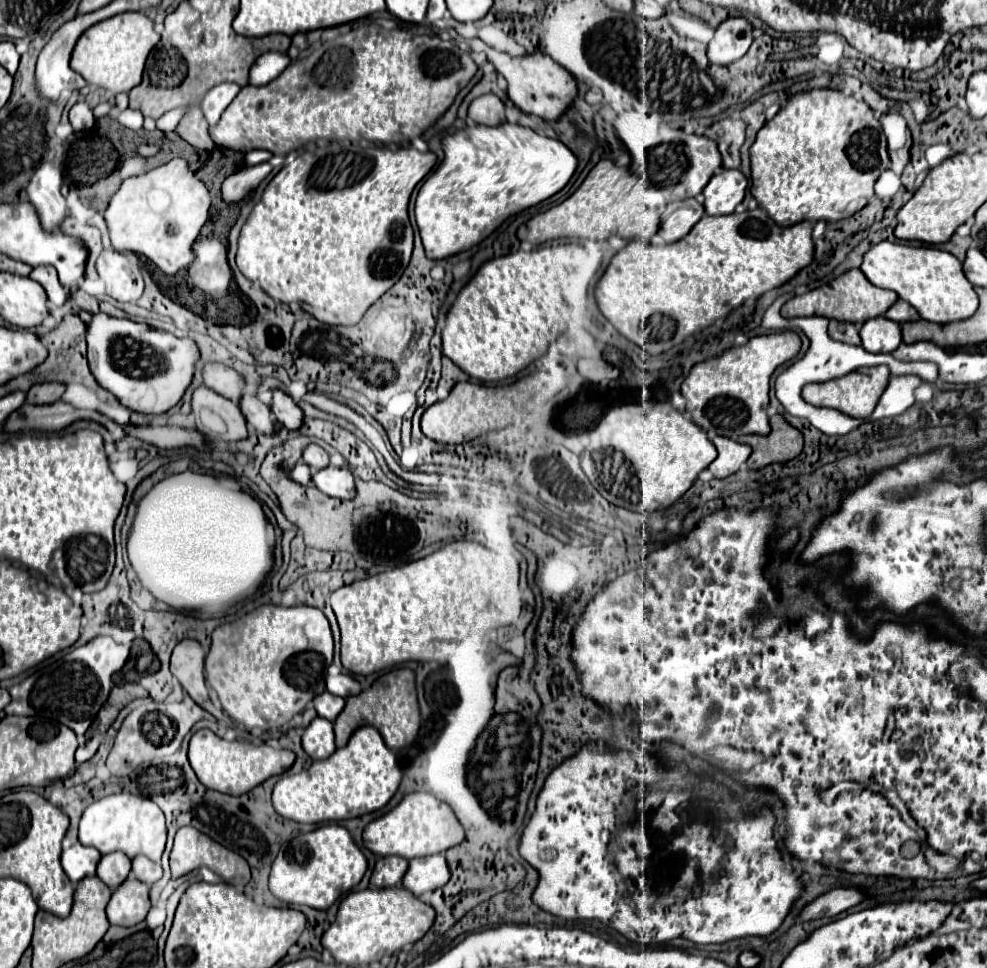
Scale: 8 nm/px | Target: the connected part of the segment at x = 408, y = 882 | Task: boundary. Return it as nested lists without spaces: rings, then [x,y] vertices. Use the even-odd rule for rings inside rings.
[[[429,855],[409,861],[409,869],[403,877],[403,887],[409,889],[415,897],[425,891],[433,891],[449,881],[449,867],[445,855]]]

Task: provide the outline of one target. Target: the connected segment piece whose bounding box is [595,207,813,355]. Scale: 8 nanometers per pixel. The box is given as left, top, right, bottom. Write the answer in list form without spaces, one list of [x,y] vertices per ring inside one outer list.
[[[761,207],[731,213],[721,217],[703,215],[703,221],[691,229],[683,241],[671,245],[647,245],[641,239],[633,239],[623,247],[609,263],[607,271],[595,287],[595,299],[599,311],[607,321],[629,341],[637,343],[643,351],[651,355],[661,355],[671,347],[679,345],[683,337],[695,333],[699,327],[713,325],[719,317],[725,317],[735,307],[739,307],[749,297],[761,297],[795,273],[799,273],[813,259],[813,239],[811,221],[801,221],[791,227],[779,227]]]

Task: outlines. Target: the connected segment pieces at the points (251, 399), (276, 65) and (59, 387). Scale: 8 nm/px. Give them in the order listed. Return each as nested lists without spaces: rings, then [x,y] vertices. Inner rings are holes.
[[[243,395],[239,399],[239,409],[245,417],[245,421],[255,427],[257,431],[271,435],[273,433],[273,421],[271,421],[271,409],[269,405],[261,403],[255,395]]]
[[[269,51],[263,53],[251,67],[251,85],[267,85],[269,81],[273,81],[275,77],[279,77],[279,73],[283,73],[283,69],[291,63],[287,53],[277,53],[277,51]]]
[[[51,381],[51,383],[35,383],[29,391],[27,391],[27,401],[35,403],[35,405],[47,405],[47,403],[55,403],[61,399],[63,391],[67,385]]]

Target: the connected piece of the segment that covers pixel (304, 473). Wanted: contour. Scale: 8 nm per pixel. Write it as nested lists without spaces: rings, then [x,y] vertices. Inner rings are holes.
[[[297,463],[297,467],[291,469],[289,475],[291,475],[291,479],[295,479],[301,485],[307,485],[311,481],[311,469],[305,463]]]

